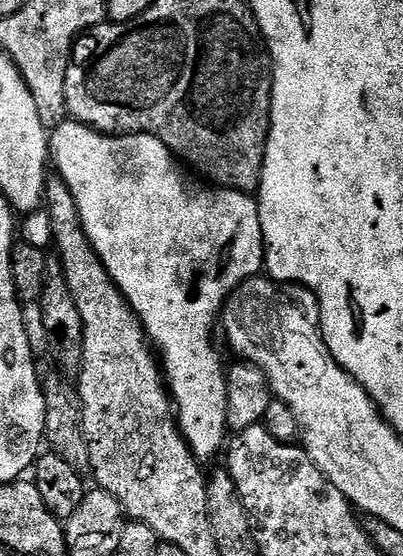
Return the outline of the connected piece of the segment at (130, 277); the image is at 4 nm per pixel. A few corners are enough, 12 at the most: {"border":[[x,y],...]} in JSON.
{"border":[[71,117],[50,163],[221,454],[224,300],[265,270],[259,202],[153,135]]}

